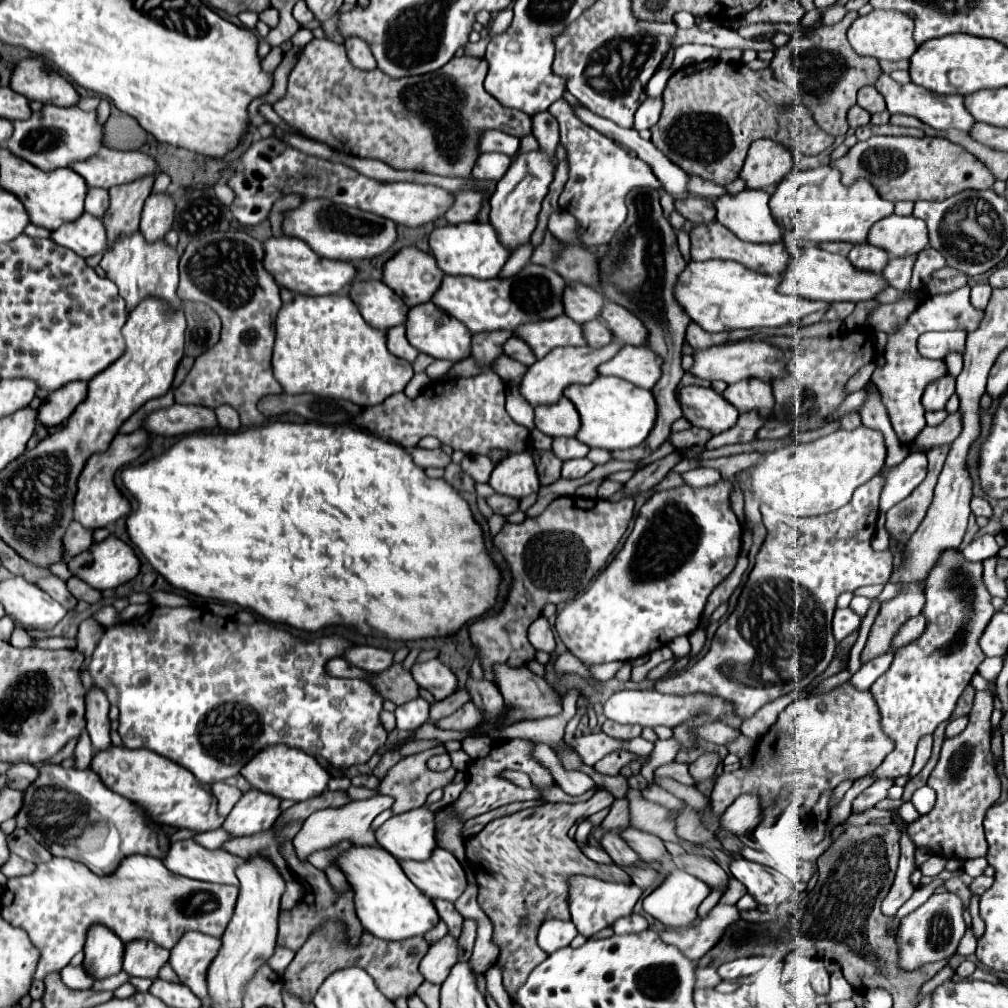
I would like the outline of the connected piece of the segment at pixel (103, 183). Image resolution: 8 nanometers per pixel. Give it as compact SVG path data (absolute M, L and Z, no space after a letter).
M102 145L90 161L74 161L70 167L84 177L88 187L102 187L110 189L120 183L134 181L136 177L142 177L156 169L156 163L152 157L140 153L140 151L114 151Z

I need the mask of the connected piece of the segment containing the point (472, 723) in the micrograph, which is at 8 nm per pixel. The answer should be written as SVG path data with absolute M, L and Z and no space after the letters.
M468 701L466 705L462 705L456 713L452 713L450 717L440 719L436 725L442 729L454 729L454 731L468 731L468 729L476 729L482 721L486 719L486 715L472 703Z

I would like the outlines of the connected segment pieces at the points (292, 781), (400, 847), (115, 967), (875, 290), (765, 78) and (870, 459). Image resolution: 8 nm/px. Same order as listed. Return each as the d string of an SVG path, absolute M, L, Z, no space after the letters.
M272 745L268 749L262 749L240 773L254 789L270 793L278 799L292 799L292 801L306 801L316 795L322 795L328 789L328 781L332 777L318 765L314 757L286 745Z
M418 807L388 819L376 831L376 839L398 861L426 861L436 849L434 833L434 813Z
M94 925L84 945L84 967L94 979L106 979L122 971L124 943L104 925Z
M804 247L796 253L794 261L788 265L780 291L800 295L806 299L820 299L820 301L828 301L828 303L834 303L834 301L858 303L858 301L874 299L886 287L888 285L886 285L886 281L882 281L880 273L860 271L848 261L848 257L842 257L838 253L828 253L818 247Z
M702 61L692 63L676 71L662 93L664 107L660 121L650 129L652 143L678 167L682 167L688 175L696 175L704 181L712 181L718 185L732 183L746 161L746 153L752 141L756 139L774 139L792 147L792 133L788 137L788 117L792 123L792 99L780 81L772 77L770 69L752 71L744 63L734 61Z
M864 425L854 431L838 429L816 441L794 443L766 453L748 471L742 489L752 491L760 505L770 505L786 515L810 517L832 513L846 505L852 493L884 467L884 459L886 447L878 431Z

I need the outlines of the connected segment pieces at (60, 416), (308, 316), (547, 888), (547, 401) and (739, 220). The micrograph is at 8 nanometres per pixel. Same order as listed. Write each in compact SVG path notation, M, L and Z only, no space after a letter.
M72 381L60 387L58 391L50 393L40 409L38 409L38 419L44 427L56 427L62 425L72 411L86 399L88 395L88 383L86 381Z
M294 295L290 303L286 303L276 315L276 345L272 357L274 377L280 381L286 393L314 393L320 397L346 399L362 407L380 405L386 397L404 391L410 383L414 371L408 361L394 357L386 349L386 331L370 327L354 301L348 295L324 295L324 297L308 297Z
M544 803L544 805L538 805L538 807L528 807L528 809L522 809L522 811L516 811L516 813L512 813L512 815L498 817L498 819L494 819L494 821L490 821L490 823L480 831L480 835L474 835L474 837L470 837L470 839L466 841L468 867L472 869L472 873L476 875L476 881L478 881L478 903L480 903L482 911L484 911L484 913L492 919L492 923L494 923L494 943L500 947L500 957L498 957L498 961L504 965L504 987L506 987L506 991L510 993L512 999L514 999L518 987L526 981L526 977L528 977L530 971L534 969L534 965L538 965L540 961L544 961L544 959L548 957L548 955L536 945L536 933L538 933L538 927L542 925L542 921L554 919L554 917L564 919L564 921L570 919L570 909L568 909L568 895L570 895L570 893L568 893L568 879L570 879L572 875L586 875L586 877L602 879L602 881L630 883L630 877L628 877L620 867L616 867L616 865L598 865L596 869L594 869L594 867L588 867L588 865L590 865L590 859L578 849L576 841L572 841L572 839L568 837L570 827L572 827L580 817L586 817L586 815L588 815L588 803Z
M612 341L610 345L602 347L602 349L590 349L588 345L584 347L558 347L554 351L550 351L544 359L538 359L532 367L528 367L526 375L520 381L520 395L532 405L554 405L556 401L560 401L560 397L564 395L564 389L570 385L586 385L592 383L598 373L598 365L608 361L610 357L614 357L614 353L620 349L622 345L618 341Z
M744 189L738 195L726 193L716 201L716 219L740 239L752 243L778 243L784 239L784 231L774 221L768 199L770 193L758 189Z

